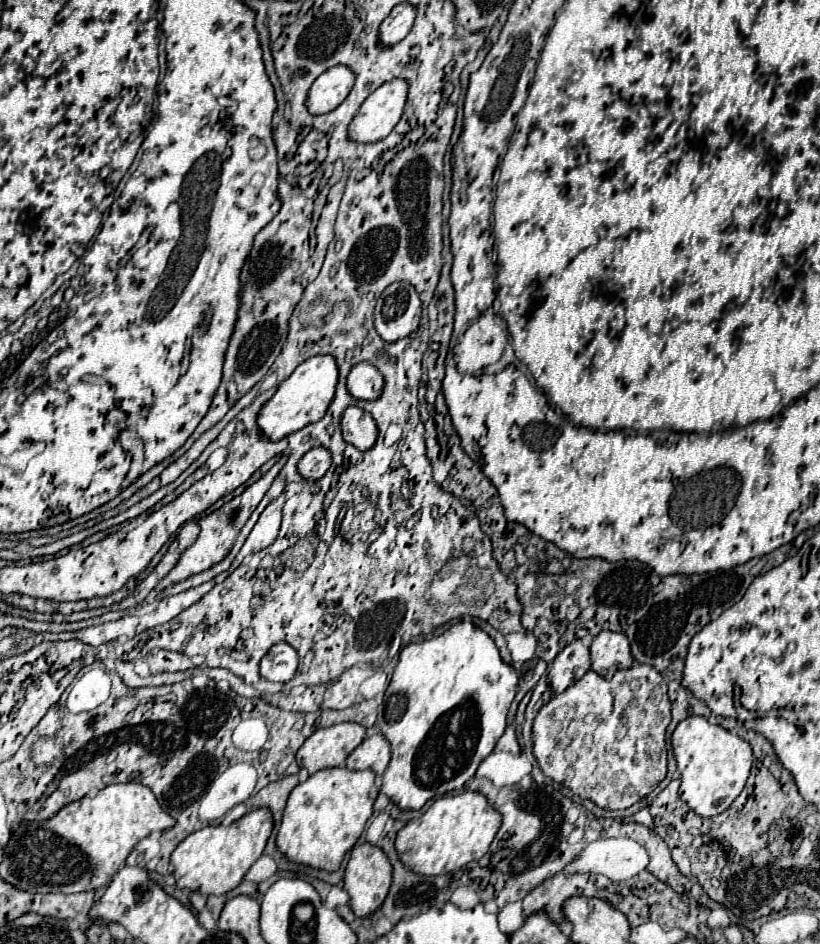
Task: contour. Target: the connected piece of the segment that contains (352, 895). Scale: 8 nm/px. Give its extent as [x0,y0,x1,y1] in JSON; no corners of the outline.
[343,844,391,918]

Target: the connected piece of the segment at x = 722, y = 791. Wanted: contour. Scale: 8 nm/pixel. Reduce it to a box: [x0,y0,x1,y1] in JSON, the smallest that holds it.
[671,716,753,818]

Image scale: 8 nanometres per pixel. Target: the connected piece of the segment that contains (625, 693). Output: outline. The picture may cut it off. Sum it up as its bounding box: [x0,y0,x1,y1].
[533,664,671,810]

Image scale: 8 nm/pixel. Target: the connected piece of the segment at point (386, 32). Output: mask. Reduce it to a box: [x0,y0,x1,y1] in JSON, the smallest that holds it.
[379,2,417,46]

